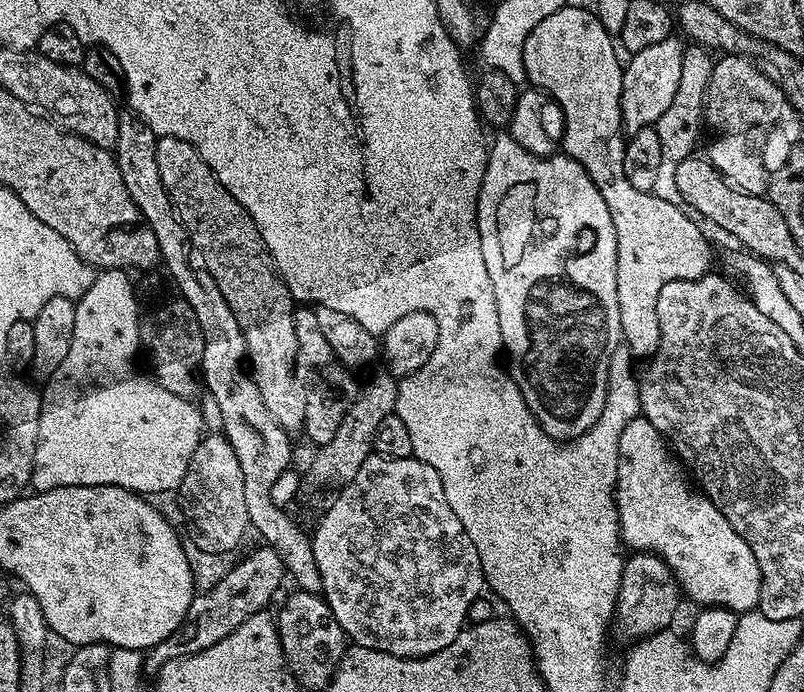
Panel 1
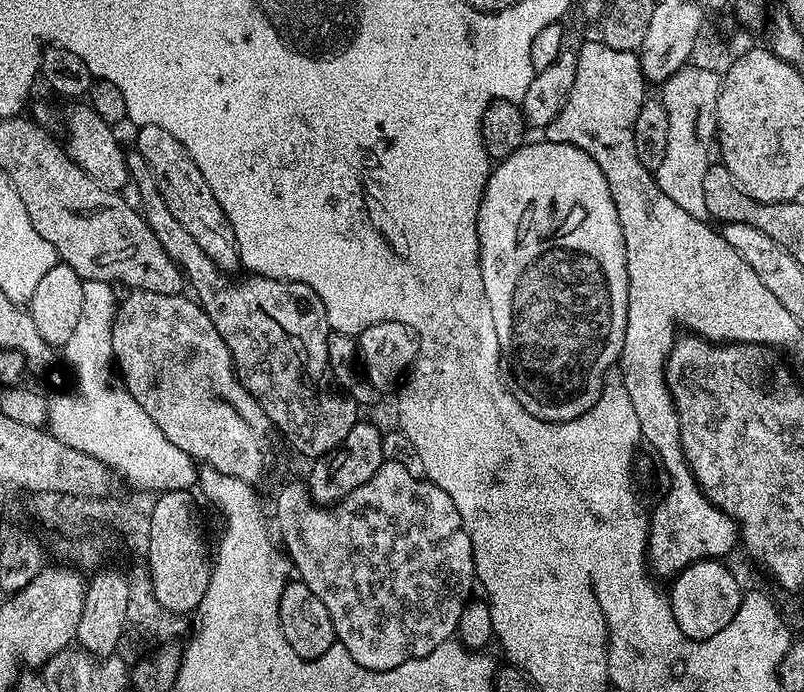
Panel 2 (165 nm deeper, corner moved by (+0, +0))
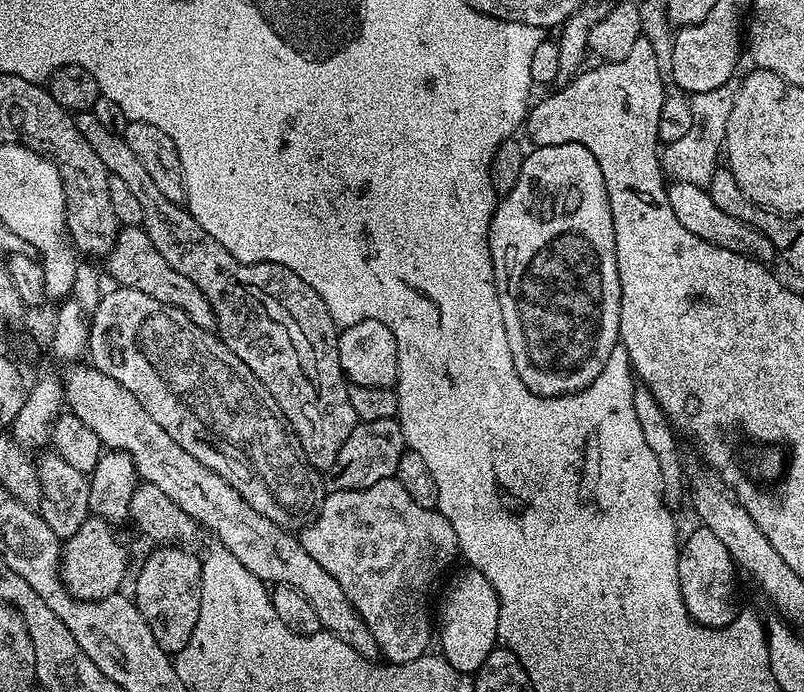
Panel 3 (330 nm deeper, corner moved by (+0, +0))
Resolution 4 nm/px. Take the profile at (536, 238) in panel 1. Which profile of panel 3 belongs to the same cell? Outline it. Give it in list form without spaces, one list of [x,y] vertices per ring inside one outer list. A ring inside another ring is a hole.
[[[555,144],[541,148],[533,147],[531,151],[525,155],[522,162],[522,174],[518,174],[518,182],[514,182],[514,190],[510,190],[510,194],[503,196],[497,203],[496,212],[492,215],[492,228],[488,231],[488,245],[492,251],[498,302],[502,306],[502,322],[506,326],[506,342],[510,342],[510,354],[514,358],[514,370],[518,370],[518,378],[522,378],[525,386],[539,396],[565,396],[588,388],[590,382],[594,382],[594,378],[598,378],[598,374],[602,374],[602,370],[606,366],[606,358],[610,358],[610,350],[614,350],[614,346],[620,339],[620,283],[618,282],[618,262],[616,261],[616,243],[614,242],[614,222],[610,214],[610,202],[606,194],[606,182],[602,178],[602,170],[598,170],[598,161],[594,159],[594,154],[590,154],[590,150],[586,150],[586,146],[581,144]]]

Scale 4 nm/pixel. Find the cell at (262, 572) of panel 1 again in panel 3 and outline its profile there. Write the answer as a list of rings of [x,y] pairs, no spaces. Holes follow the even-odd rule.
[[[382,418],[378,422],[357,422],[350,430],[350,438],[342,442],[334,466],[326,469],[323,477],[328,492],[362,491],[374,486],[374,482],[393,479],[398,470],[398,458],[406,451],[404,435],[400,429],[399,419]]]

